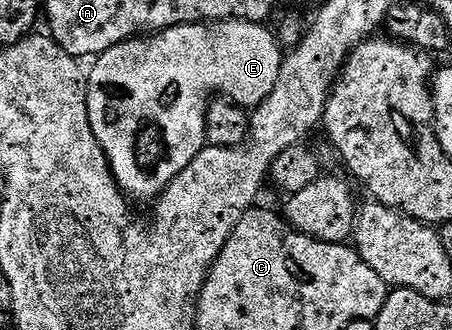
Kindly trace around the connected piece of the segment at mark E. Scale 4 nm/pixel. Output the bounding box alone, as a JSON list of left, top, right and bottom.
[87,20,285,199]

